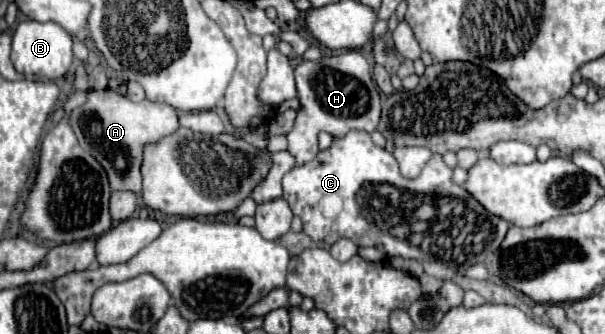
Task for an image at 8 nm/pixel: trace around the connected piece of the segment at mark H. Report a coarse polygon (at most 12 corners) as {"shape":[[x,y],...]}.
{"shape":[[358,50],[302,60],[288,134],[296,164],[318,132],[374,132],[380,92]]}

